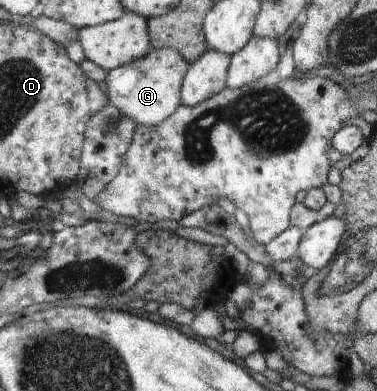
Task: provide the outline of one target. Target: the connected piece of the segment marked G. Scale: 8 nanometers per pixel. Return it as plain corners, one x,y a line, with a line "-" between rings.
174,48
153,49
144,58
107,71
107,96
122,114
140,126
160,126
181,104
181,84
188,70
182,54

